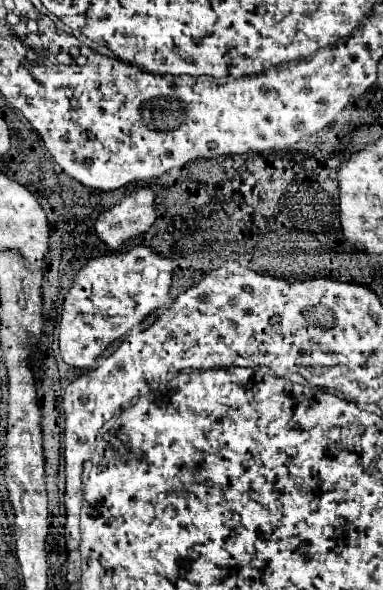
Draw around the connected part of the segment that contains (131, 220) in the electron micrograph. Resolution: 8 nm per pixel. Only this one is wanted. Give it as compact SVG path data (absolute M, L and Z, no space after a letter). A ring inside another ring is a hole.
M138 188L108 212L98 216L96 236L108 250L116 252L122 250L126 242L148 232L154 220L154 194L148 188Z

